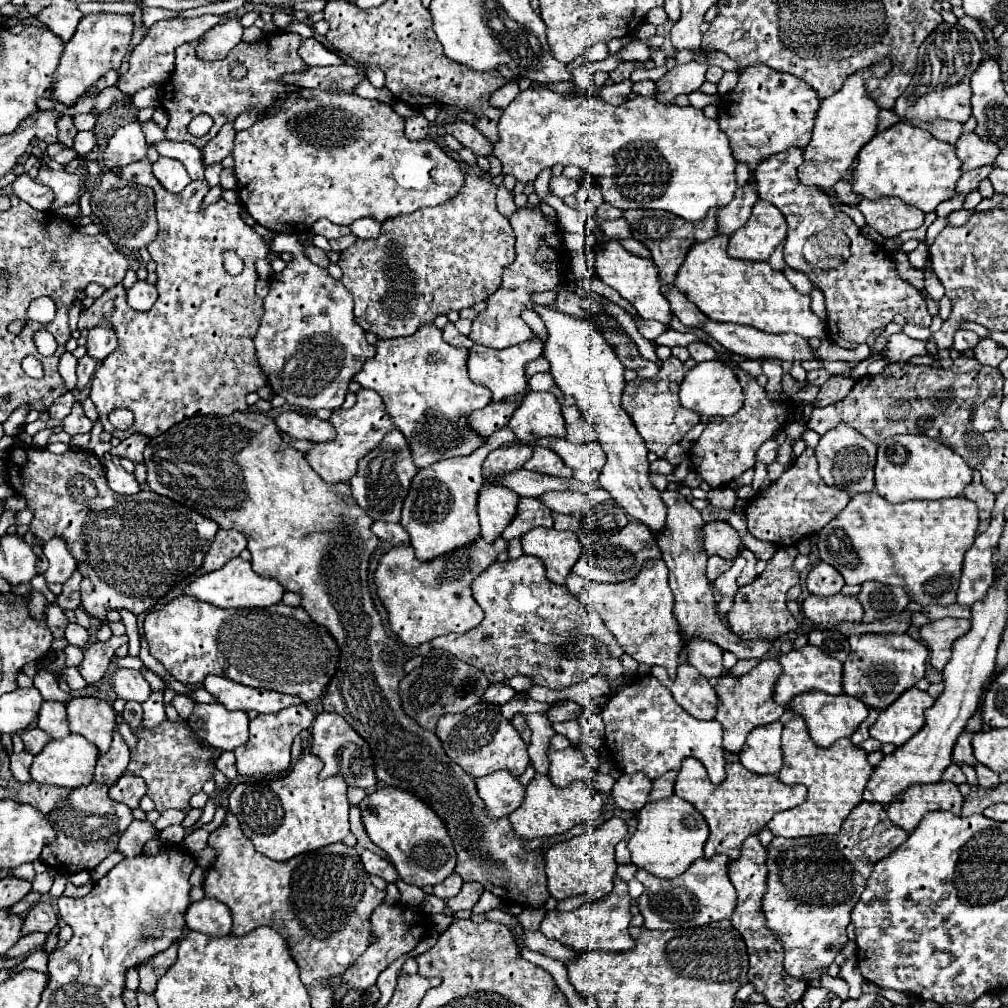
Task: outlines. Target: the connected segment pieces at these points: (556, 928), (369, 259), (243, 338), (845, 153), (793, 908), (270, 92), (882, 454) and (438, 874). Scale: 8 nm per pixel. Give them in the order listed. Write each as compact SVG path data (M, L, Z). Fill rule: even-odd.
M616 876L614 890L606 898L602 898L598 902L582 904L580 908L576 908L572 912L558 912L558 910L546 912L546 916L540 924L540 932L546 938L554 938L576 952L592 952L592 950L624 952L634 946L634 940L628 934L630 920L632 920L632 914L630 914L628 884Z
M468 174L460 194L440 206L420 208L414 214L390 218L382 224L380 236L374 240L356 240L340 252L338 266L342 268L342 284L354 296L356 322L378 338L412 336L418 328L432 324L436 316L450 310L460 312L494 294L502 282L502 272L516 258L514 230L510 222L496 210L496 186L482 174Z
M144 158L142 162L134 162L132 166L124 166L122 170L118 170L118 174L124 180L150 186L156 196L158 234L148 244L148 252L158 264L158 300L148 312L136 312L126 302L126 288L122 284L116 284L80 314L78 330L90 330L108 324L118 336L118 348L98 366L90 386L90 400L100 412L100 422L104 430L120 440L126 440L134 432L156 438L184 418L206 414L224 416L236 410L247 411L249 406L246 404L246 396L268 384L268 376L262 372L256 360L256 348L252 338L258 330L258 322L262 316L262 298L258 298L254 292L254 284L258 280L254 262L270 254L270 244L264 236L256 234L252 226L244 224L244 220L240 218L240 204L228 204L226 200L218 200L216 204L202 206L204 194L210 190L206 182L190 182L180 194L172 194L158 186L148 158ZM224 250L234 250L244 260L242 274L230 276L222 268ZM114 408L128 408L134 412L134 424L128 430L112 428L108 414Z
M882 62L882 66L872 66L872 70L862 70L860 74L850 76L842 90L822 100L816 114L812 140L804 148L804 162L798 166L798 180L804 186L834 186L846 176L860 148L876 134L880 106L872 98L868 98L868 94L864 92L864 84L866 78L880 78L886 70L890 70L890 62Z
M860 802L852 812L850 812L850 816L846 818L846 822L842 824L842 830L838 832L838 834L834 834L834 836L814 836L814 838L794 838L794 840L790 840L790 838L774 838L772 840L772 844L768 846L768 860L766 860L766 864L768 864L768 892L766 892L766 896L764 896L764 914L766 914L766 922L768 922L768 926L772 928L772 932L780 938L780 942L782 942L782 946L784 946L784 966L786 966L786 972L790 974L790 976L794 976L794 978L806 978L806 982L810 984L810 980L808 980L808 974L812 972L812 970L816 970L816 968L828 968L832 962L834 962L834 958L836 958L836 954L846 946L846 942L848 942L848 936L846 936L846 928L848 928L848 924L850 924L850 912L854 910L854 906L858 904L858 900L860 900L860 894L864 892L864 888L866 888L866 880L870 878L870 874L872 874L872 870L874 870L874 864L876 862L880 862L882 858L886 858L886 856L890 856L902 842L906 842L906 834L904 834L904 830L898 830L898 826L894 826L892 822L890 822L890 818L886 818L886 810L878 810L878 806L870 806L870 804L866 804L866 802Z
M274 32L274 48L272 48L272 36L264 36L256 42L240 42L238 46L232 48L232 52L224 60L218 62L204 62L196 58L194 54L196 46L198 40L186 42L176 48L176 68L170 80L164 84L164 96L160 104L170 118L166 128L166 138L174 142L190 142L198 148L206 146L206 142L212 140L226 122L234 122L242 112L258 110L258 116L268 116L272 104L278 98L286 98L288 94L300 92L298 86L286 86L282 82L282 76L292 72L302 72L308 68L298 54L298 48L302 46L302 36L294 32ZM236 62L248 68L248 76L242 82L230 78L230 68ZM198 114L208 114L214 120L214 126L202 138L194 138L186 130L186 124L190 124L190 120Z
M892 436L878 444L876 492L892 504L908 500L940 500L960 496L972 482L972 468L942 442L924 436Z
M386 786L360 802L362 822L368 838L388 854L400 878L414 886L436 886L456 868L456 852L444 822L414 794Z

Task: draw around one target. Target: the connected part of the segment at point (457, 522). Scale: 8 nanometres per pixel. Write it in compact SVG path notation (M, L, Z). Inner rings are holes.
M472 456L440 460L416 474L404 500L402 526L410 534L410 544L418 560L430 562L448 552L466 548L480 538L476 502L482 484L482 464L472 464Z

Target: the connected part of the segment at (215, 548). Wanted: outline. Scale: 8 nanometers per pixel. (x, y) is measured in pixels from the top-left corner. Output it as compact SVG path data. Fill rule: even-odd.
M220 530L206 554L204 562L206 572L222 568L228 560L240 556L244 548L246 548L246 536L242 536L238 530Z

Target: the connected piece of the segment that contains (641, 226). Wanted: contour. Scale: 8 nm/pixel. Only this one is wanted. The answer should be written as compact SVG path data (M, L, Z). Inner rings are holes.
M626 210L624 218L630 224L632 238L642 242L652 252L652 260L658 264L662 274L666 274L666 272L670 274L670 282L674 282L674 276L676 276L678 268L682 266L682 262L684 262L688 250L692 248L692 244L694 242L704 242L704 240L708 240L716 234L716 218L714 216L706 216L702 222L696 222L696 224L688 224L688 222L682 222L680 218L674 218L674 228L680 230L680 232L670 232L670 214L662 212L662 210L646 210L644 216L638 214L638 210Z

